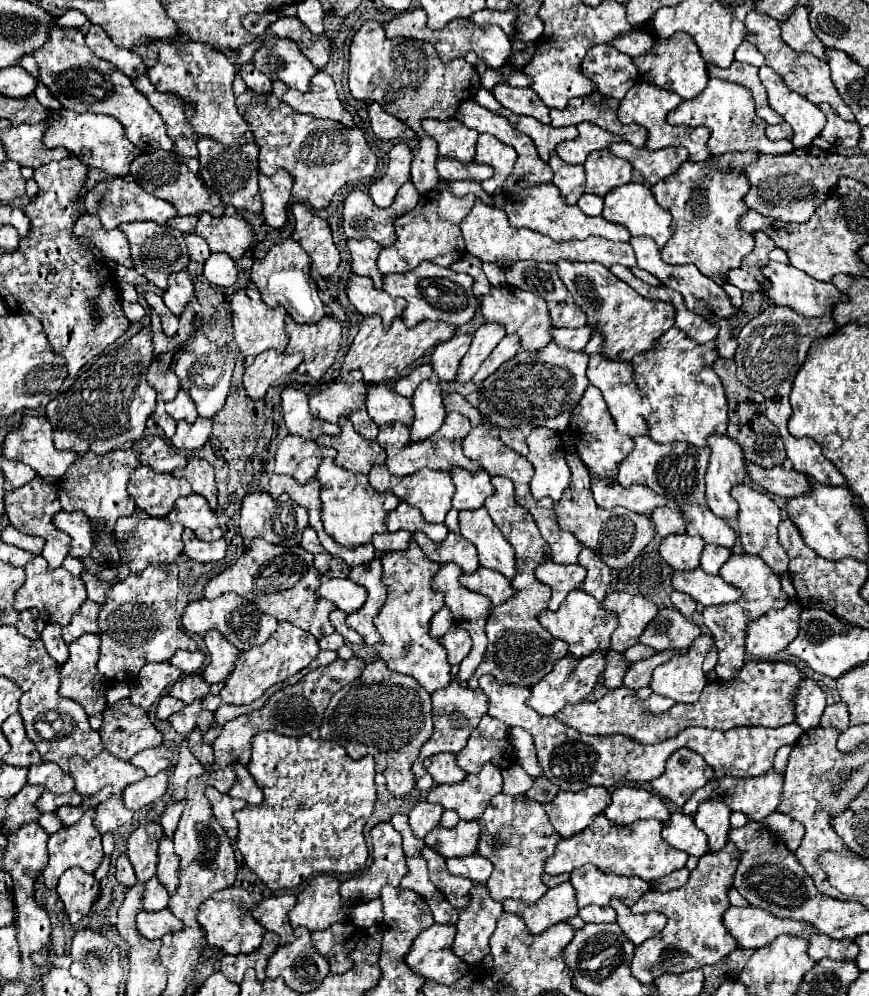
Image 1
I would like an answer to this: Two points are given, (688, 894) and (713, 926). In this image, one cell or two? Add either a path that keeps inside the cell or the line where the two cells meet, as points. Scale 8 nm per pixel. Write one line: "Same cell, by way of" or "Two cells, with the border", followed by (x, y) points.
Same cell, by way of (701, 910)

